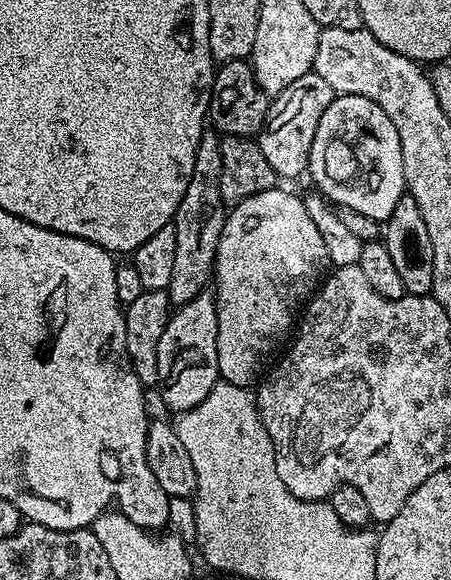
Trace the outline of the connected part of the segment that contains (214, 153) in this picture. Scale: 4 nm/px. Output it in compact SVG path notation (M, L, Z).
M213 130L202 131L187 190L171 221L175 226L175 262L167 289L170 305L180 306L191 302L191 298L198 296L210 285L214 275L217 247L227 215L227 205L222 202L219 194L219 174L222 168L221 136Z

